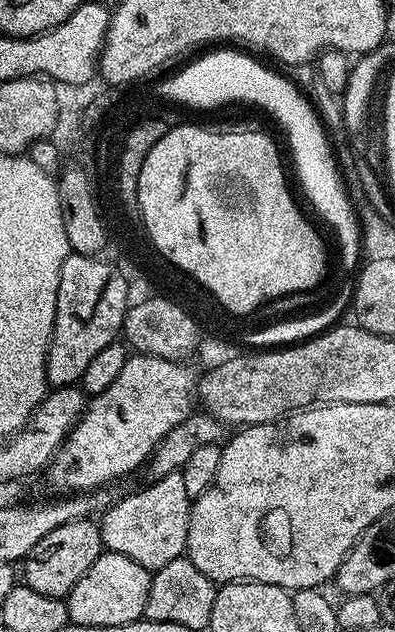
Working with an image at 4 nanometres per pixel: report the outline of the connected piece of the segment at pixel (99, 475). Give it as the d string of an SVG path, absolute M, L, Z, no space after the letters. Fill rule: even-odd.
M148 353L128 356L116 381L88 400L81 419L45 470L48 483L67 495L87 495L90 489L133 472L138 465L146 466L161 439L193 412L197 373L185 366Z

